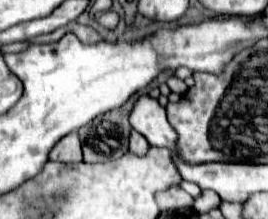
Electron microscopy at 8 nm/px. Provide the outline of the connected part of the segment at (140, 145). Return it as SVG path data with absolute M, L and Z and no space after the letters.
M131 131L129 147L131 147L131 151L133 151L135 155L145 155L145 151L149 151L149 143L147 143L147 139L145 139L141 133L137 133L137 131Z

